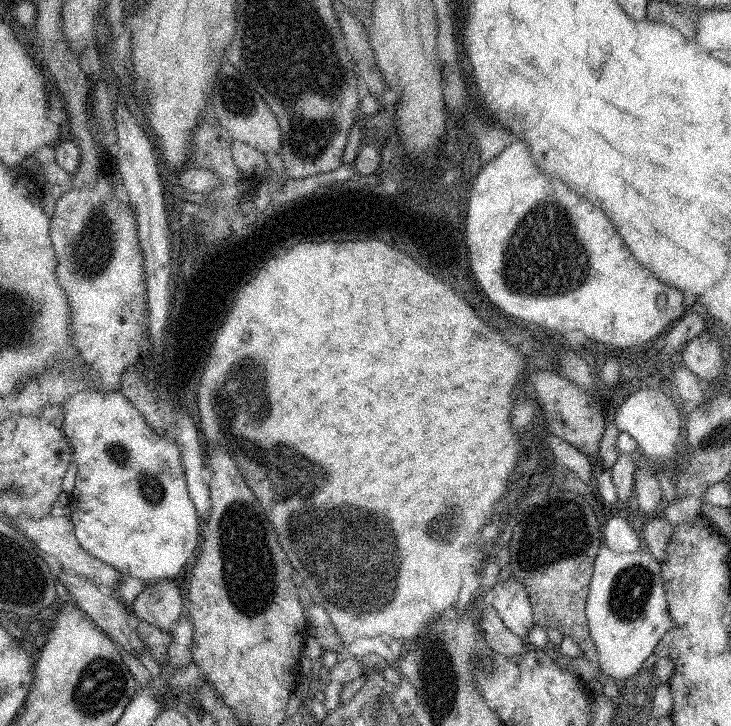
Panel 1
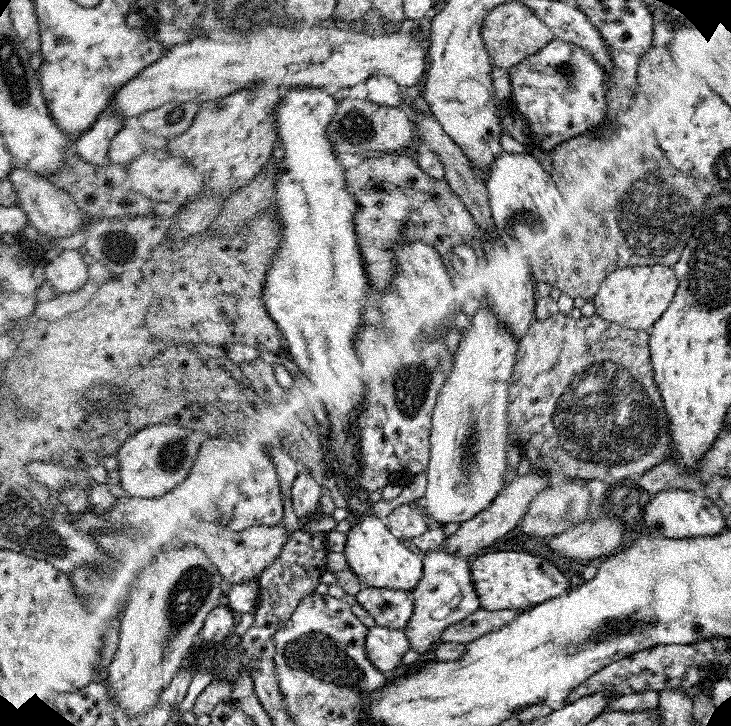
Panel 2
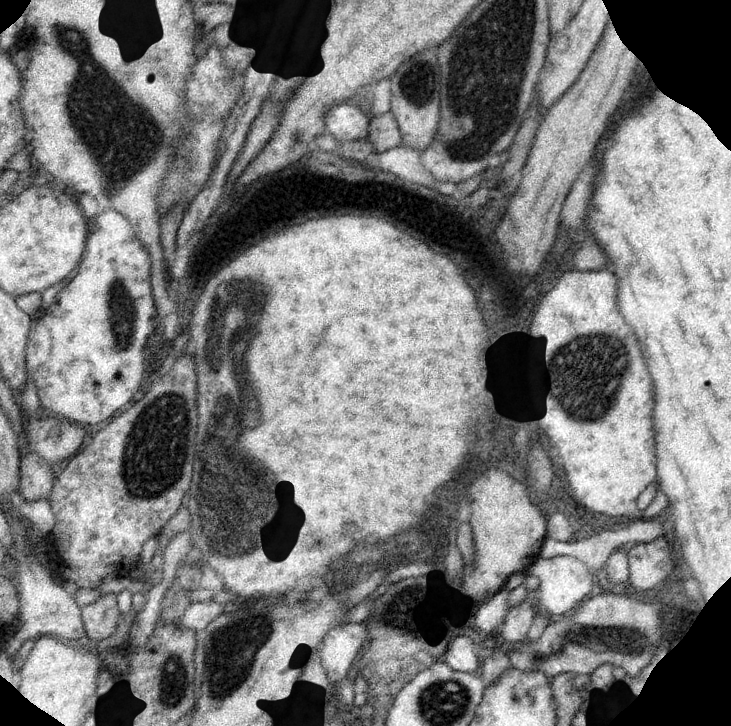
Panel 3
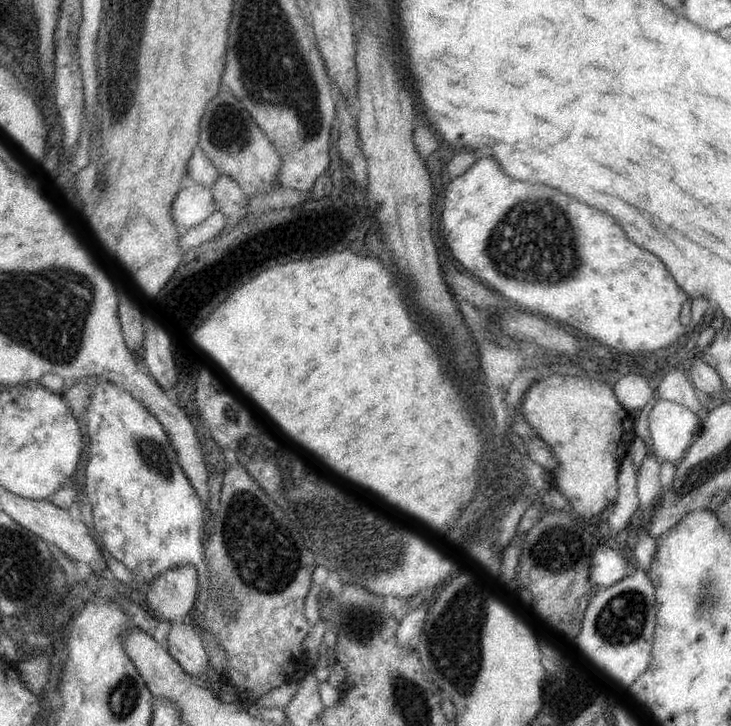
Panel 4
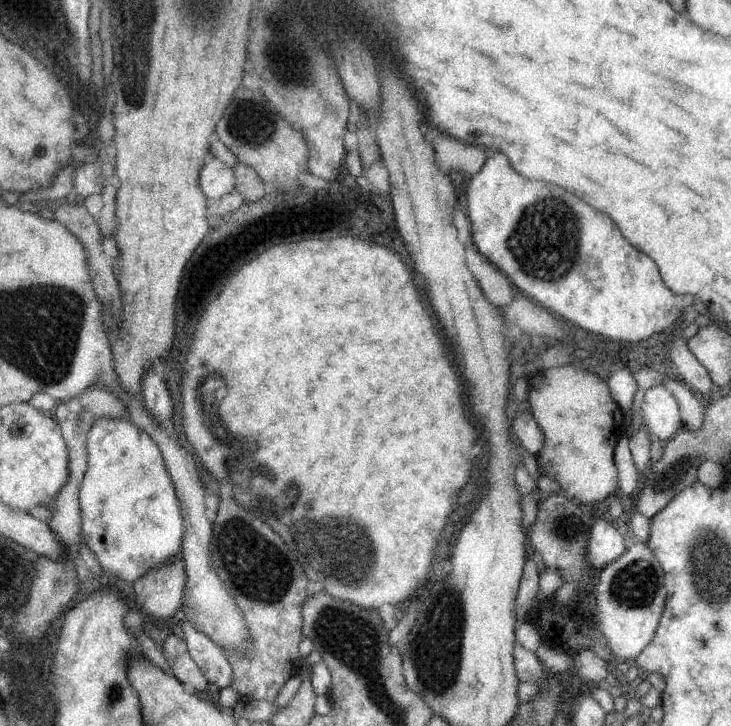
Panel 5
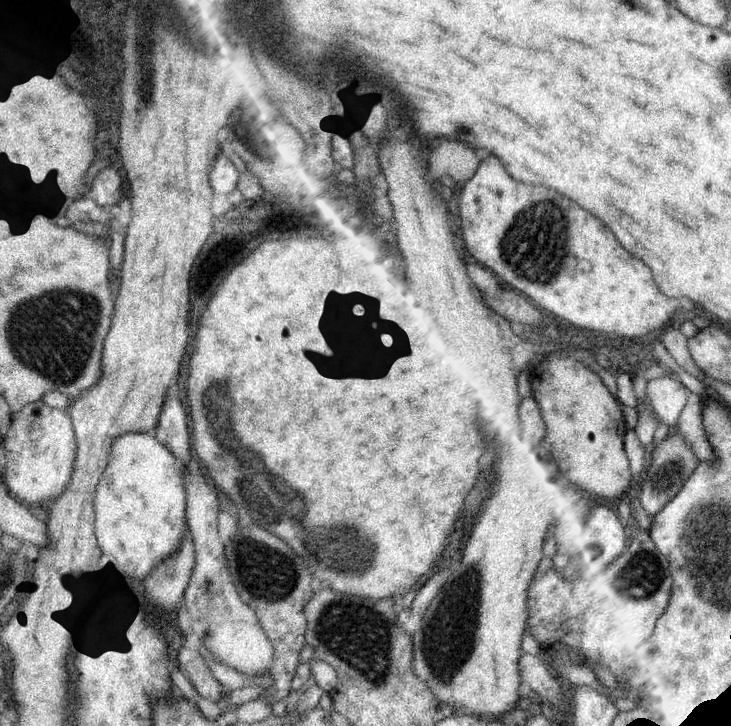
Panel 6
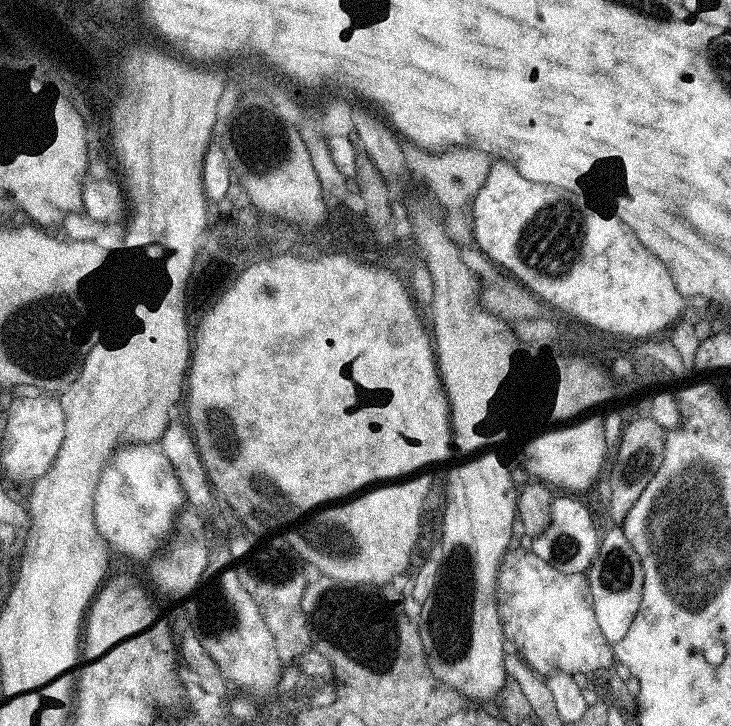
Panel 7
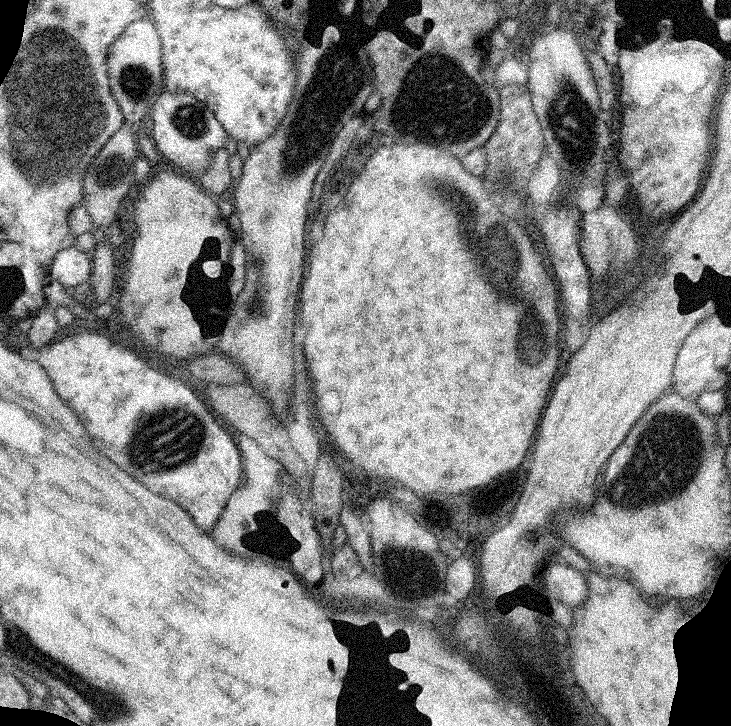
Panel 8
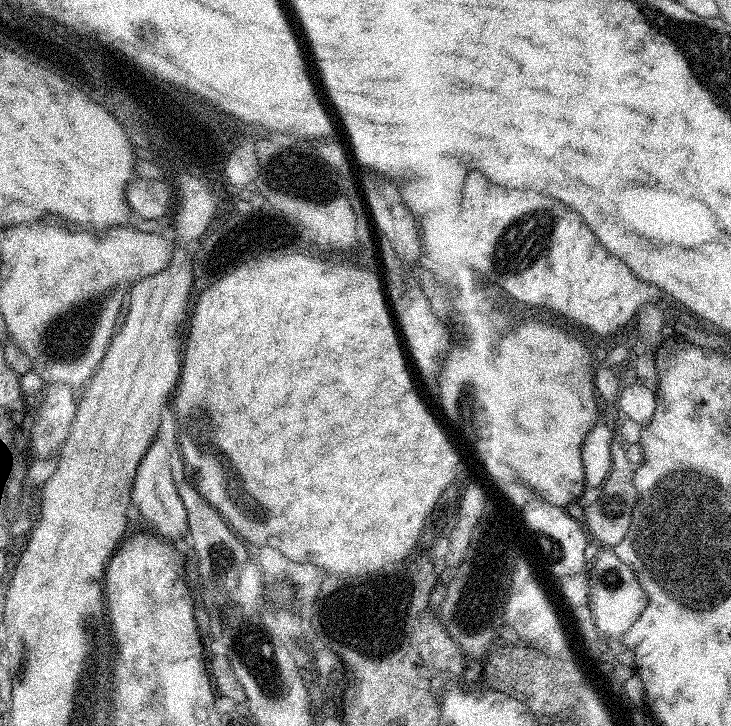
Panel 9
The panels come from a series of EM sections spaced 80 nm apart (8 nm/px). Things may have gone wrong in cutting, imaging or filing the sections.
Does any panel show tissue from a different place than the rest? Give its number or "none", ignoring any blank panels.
2

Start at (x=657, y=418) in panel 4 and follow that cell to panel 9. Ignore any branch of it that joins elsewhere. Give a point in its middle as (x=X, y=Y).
(x=637, y=402)

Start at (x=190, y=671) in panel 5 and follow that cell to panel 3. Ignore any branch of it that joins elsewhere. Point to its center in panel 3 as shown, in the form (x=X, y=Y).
(x=37, y=477)

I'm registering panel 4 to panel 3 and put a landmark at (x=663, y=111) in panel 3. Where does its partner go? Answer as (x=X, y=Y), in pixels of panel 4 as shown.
(x=445, y=0)

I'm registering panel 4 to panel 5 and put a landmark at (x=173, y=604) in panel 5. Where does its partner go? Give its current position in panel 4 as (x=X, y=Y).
(x=183, y=594)

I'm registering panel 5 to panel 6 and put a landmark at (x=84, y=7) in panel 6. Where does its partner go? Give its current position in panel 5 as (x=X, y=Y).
(x=73, y=3)

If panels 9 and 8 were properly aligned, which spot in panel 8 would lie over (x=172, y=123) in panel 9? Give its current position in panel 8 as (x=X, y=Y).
(x=511, y=637)

